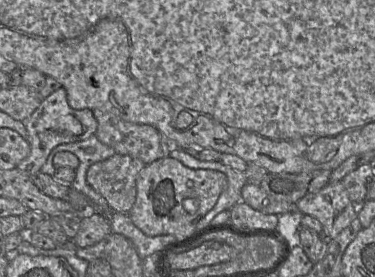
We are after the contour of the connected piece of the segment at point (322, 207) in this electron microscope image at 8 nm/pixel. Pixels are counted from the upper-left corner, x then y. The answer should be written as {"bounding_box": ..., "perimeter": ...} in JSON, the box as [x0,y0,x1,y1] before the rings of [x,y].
{"bounding_box":[296,182,358,239],"perimeter":[[[328,182],[315,193],[301,198],[296,209],[315,217],[323,226],[324,239],[336,237],[357,218],[358,206],[353,203],[342,182]]]}

